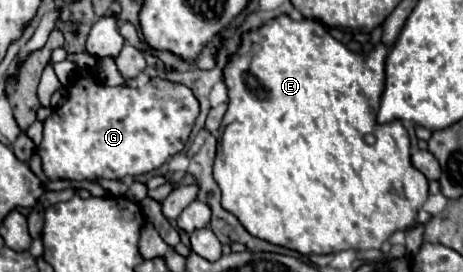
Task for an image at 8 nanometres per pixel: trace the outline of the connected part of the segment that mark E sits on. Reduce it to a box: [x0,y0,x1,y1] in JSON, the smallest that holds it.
[214,16,432,256]

